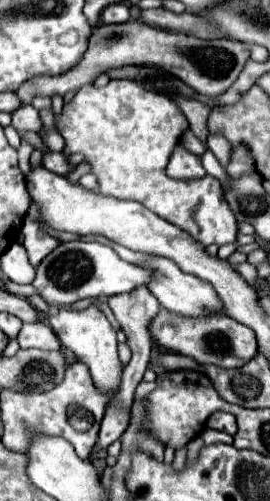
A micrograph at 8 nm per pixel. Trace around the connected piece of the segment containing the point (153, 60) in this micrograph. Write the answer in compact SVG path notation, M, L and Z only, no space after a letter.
M128 20L122 24L100 24L88 42L88 50L80 58L74 70L68 70L58 76L38 76L26 80L16 92L22 98L22 104L30 104L34 96L64 96L66 92L78 92L82 86L92 84L100 74L110 68L120 66L152 66L166 70L186 82L190 88L198 90L204 96L218 96L224 94L234 80L238 78L240 70L244 68L246 60L250 58L250 50L246 44L224 38L224 40L202 40L186 34L176 34L168 30L160 30L148 26L140 20Z

